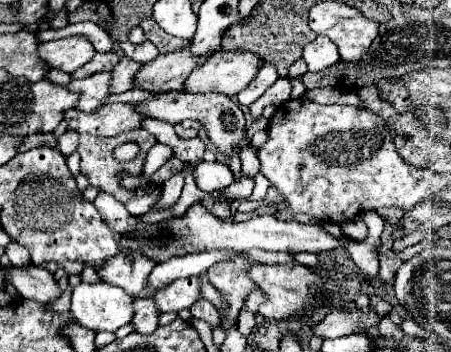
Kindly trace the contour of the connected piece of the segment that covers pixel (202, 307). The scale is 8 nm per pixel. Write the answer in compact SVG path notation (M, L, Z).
M199 299L195 305L191 305L191 315L193 317L199 317L199 319L203 319L203 321L207 321L211 327L215 327L215 325L219 325L219 319L217 319L217 309L209 303L209 301L205 301L205 299Z

